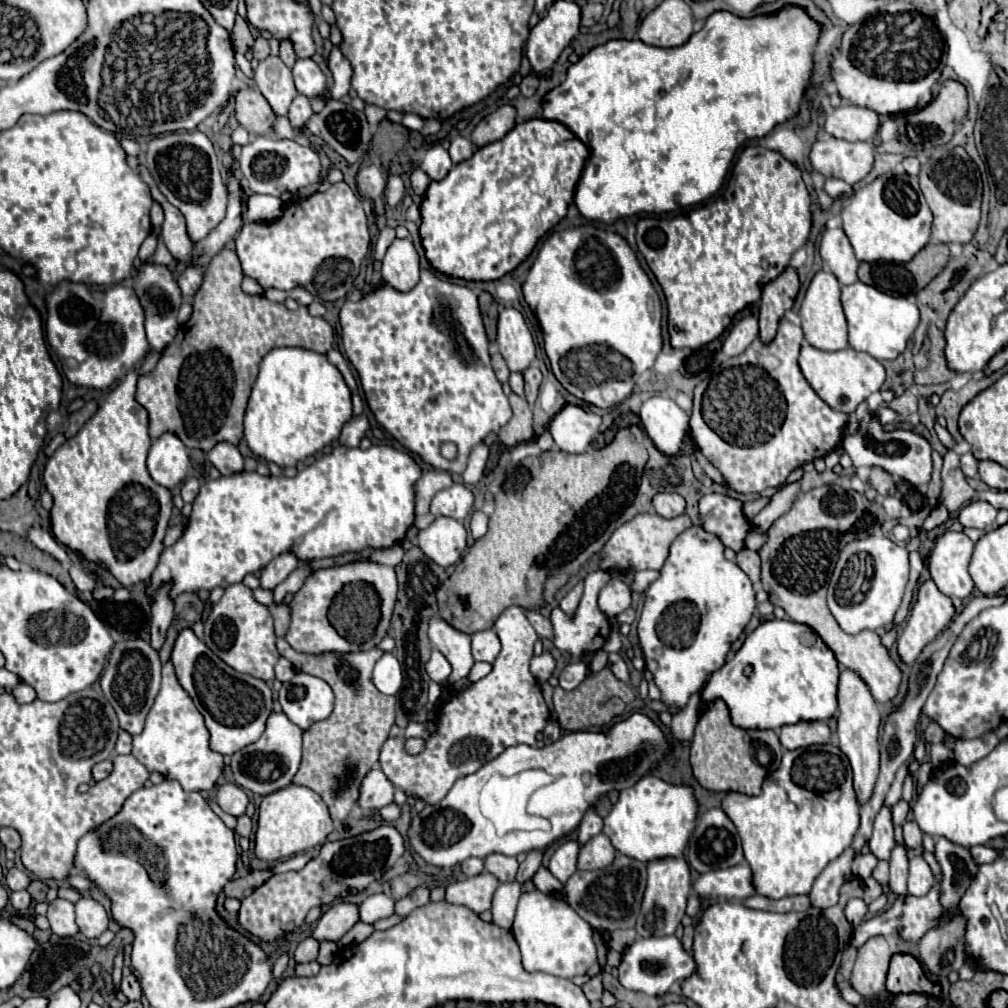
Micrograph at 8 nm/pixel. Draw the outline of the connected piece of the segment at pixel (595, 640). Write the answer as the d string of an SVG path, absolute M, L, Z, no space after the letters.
M597 570L597 572L591 572L587 576L587 584L585 584L585 594L573 614L573 618L567 618L567 614L563 612L559 607L555 608L550 615L550 620L553 624L553 630L555 630L555 636L553 636L553 644L559 648L559 650L565 650L569 652L571 656L587 656L587 654L593 654L597 650L603 648L609 632L611 632L611 624L609 624L609 618L597 608L597 596L599 596L599 590L603 584L607 584L609 580L609 574L605 570Z

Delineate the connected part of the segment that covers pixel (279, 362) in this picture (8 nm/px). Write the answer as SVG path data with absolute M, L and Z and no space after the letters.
M275 348L263 358L245 412L245 440L255 456L265 458L267 462L275 462L281 468L295 466L297 462L317 454L319 450L323 450L323 446L339 438L343 424L349 420L351 392L341 372L327 360L327 356L303 348Z

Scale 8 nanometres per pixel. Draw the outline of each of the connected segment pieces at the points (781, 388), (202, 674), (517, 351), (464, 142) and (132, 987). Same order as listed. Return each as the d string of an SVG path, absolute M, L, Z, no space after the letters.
M783 318L773 342L763 344L761 340L755 340L743 354L721 362L719 372L701 380L693 392L691 436L703 456L721 472L725 484L739 494L781 486L795 468L827 456L843 438L849 414L829 408L807 384L797 364L801 342L803 330Z
M191 628L183 630L175 642L171 662L175 666L177 680L191 696L193 704L205 718L205 726L211 734L209 748L219 754L235 754L237 750L253 744L265 730L265 722L271 714L271 688L249 674L241 674L217 658Z
M503 308L497 326L499 352L505 358L511 372L523 372L535 358L533 336L515 308Z
M457 136L457 138L451 140L451 146L449 146L447 152L449 152L453 164L459 164L459 162L471 158L471 156L473 156L473 150L475 150L475 146L471 144L471 140Z
M123 974L121 990L129 1000L139 1000L141 998L141 986L139 986L139 982L133 974Z

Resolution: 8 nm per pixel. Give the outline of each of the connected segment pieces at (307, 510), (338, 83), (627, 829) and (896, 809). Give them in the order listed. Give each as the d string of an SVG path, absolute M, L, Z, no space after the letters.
M337 446L329 456L319 458L295 478L265 478L257 472L239 472L233 476L207 480L201 484L201 490L193 500L193 512L181 538L161 552L145 594L151 602L153 594L163 584L171 586L171 600L183 592L197 592L203 588L213 590L215 586L225 588L241 582L245 574L257 574L277 554L289 550L293 550L301 562L309 562L313 558L339 556L367 546L391 548L393 544L401 542L407 528L415 522L413 484L419 480L419 476L421 468L417 462L407 452L391 446L371 446L367 450Z
M333 46L331 52L329 52L329 68L331 68L333 78L335 78L335 84L331 88L331 98L337 98L339 100L351 88L351 64L341 54L339 46Z
M645 776L635 786L621 790L617 804L605 818L603 832L611 838L613 846L641 862L683 856L683 850L691 838L691 832L697 826L699 804L695 792L687 784L669 784L657 776Z
M905 800L897 802L893 808L891 808L891 818L893 818L893 824L895 826L901 826L905 820L907 820L907 812L909 812L909 804Z

